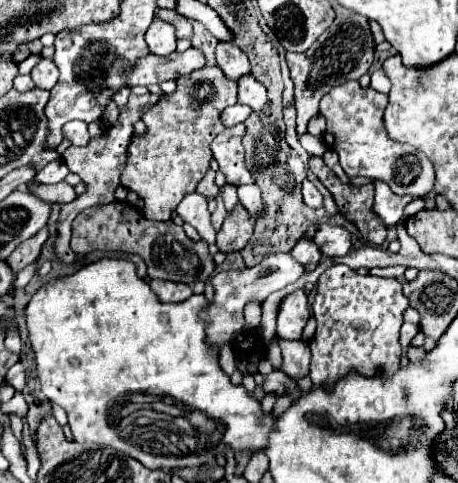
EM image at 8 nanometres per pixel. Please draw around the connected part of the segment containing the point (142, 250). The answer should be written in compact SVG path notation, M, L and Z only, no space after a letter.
M111 202L105 206L93 206L81 212L73 220L73 238L71 248L77 256L91 254L93 250L123 250L139 254L147 264L149 278L173 280L193 284L197 280L207 282L215 272L217 264L207 250L207 242L193 242L187 238L185 230L177 226L173 220L153 222L147 220L137 206L129 202Z

